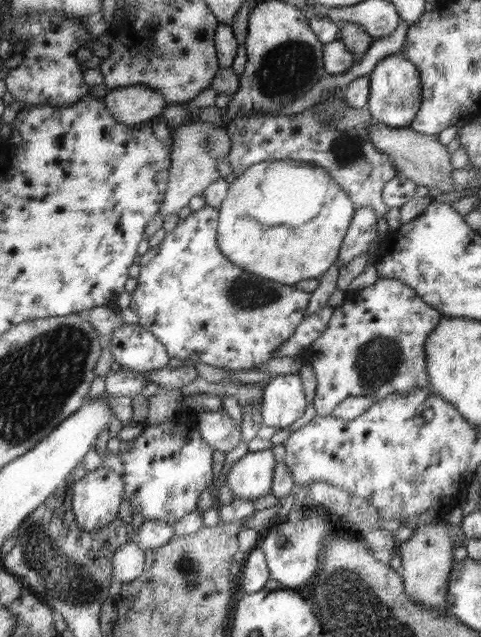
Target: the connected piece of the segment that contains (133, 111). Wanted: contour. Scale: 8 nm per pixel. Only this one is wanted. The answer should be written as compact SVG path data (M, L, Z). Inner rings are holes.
M146 86L110 90L103 98L117 123L138 125L157 118L168 103L165 95Z

